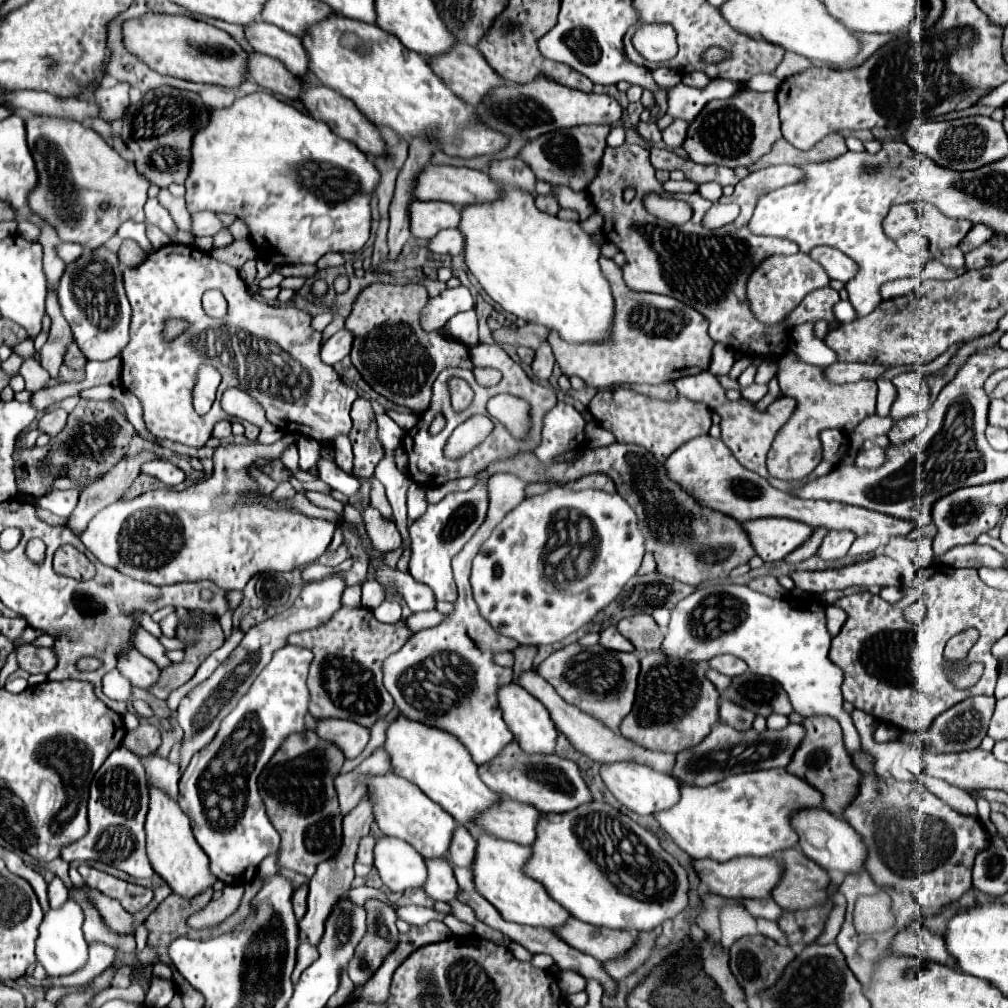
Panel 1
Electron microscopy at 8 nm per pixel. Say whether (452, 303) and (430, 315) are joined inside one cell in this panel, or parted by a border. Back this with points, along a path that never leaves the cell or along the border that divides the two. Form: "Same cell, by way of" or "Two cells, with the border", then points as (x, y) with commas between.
Same cell, by way of (442, 303)

